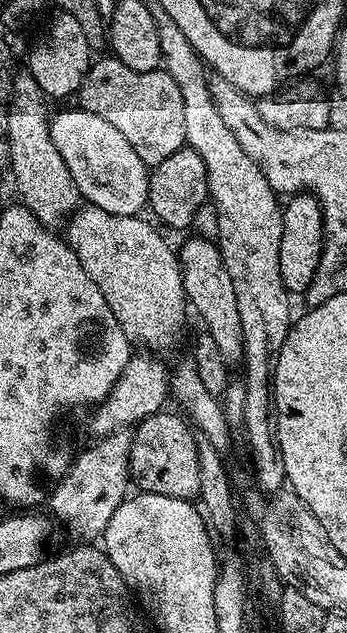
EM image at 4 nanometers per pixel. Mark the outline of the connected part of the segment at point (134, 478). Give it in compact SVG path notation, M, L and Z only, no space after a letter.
M162 409L136 424L132 432L129 477L138 492L193 501L199 496L197 441L190 424L177 415L172 415L169 409Z

